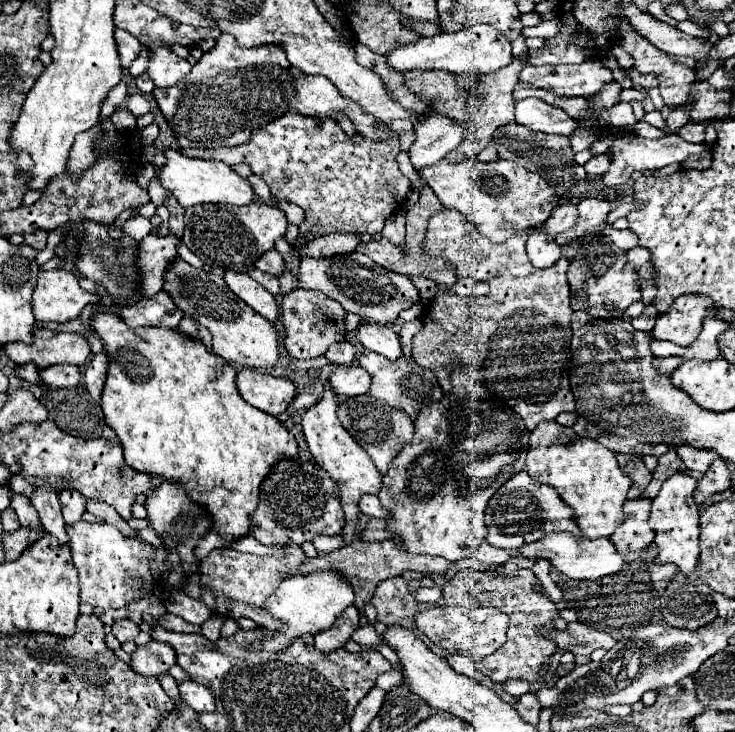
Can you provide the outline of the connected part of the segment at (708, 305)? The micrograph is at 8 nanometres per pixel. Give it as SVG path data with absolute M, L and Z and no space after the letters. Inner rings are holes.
M682 295L672 309L658 315L652 337L676 345L690 345L702 329L702 319L716 315L714 307L716 305L704 295Z

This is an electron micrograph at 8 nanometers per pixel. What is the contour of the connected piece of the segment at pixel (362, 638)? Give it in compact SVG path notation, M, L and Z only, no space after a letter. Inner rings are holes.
M364 623L362 628L358 628L351 637L363 650L377 650L383 644L381 637L377 635L375 628L370 623Z

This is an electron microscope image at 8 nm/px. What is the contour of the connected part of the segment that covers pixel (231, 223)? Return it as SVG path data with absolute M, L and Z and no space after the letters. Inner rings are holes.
M254 203L246 207L232 207L232 205L196 205L188 207L186 215L186 229L184 229L184 245L196 253L202 263L210 267L222 267L224 271L242 271L248 273L254 269L254 263L260 259L262 253L274 249L274 243L286 235L288 219L286 213L278 207Z

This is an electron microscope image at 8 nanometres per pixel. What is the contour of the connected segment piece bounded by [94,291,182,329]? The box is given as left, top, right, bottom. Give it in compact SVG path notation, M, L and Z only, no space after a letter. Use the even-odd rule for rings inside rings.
M160 291L156 293L156 297L152 299L142 299L140 303L132 305L132 307L116 307L116 305L110 305L110 307L96 307L94 313L98 311L112 311L112 313L118 313L128 327L142 327L142 325L150 325L150 327L170 327L170 329L176 329L180 319L182 319L182 313L180 309L176 309L172 297L168 297L168 293Z

